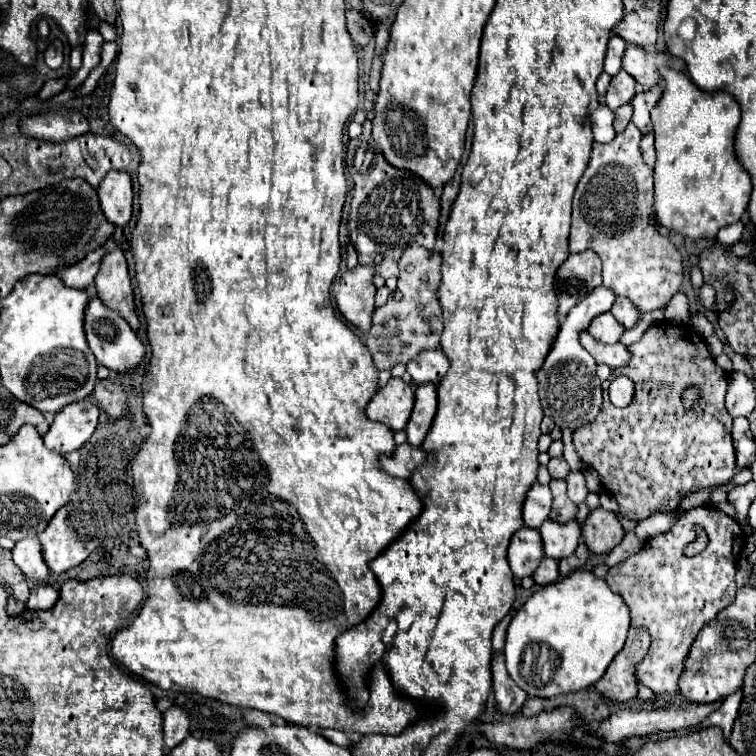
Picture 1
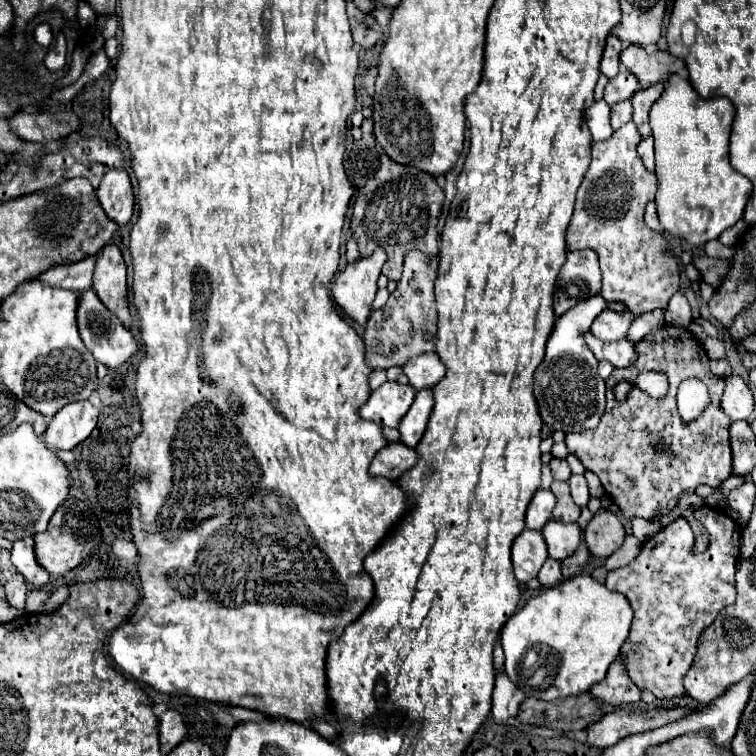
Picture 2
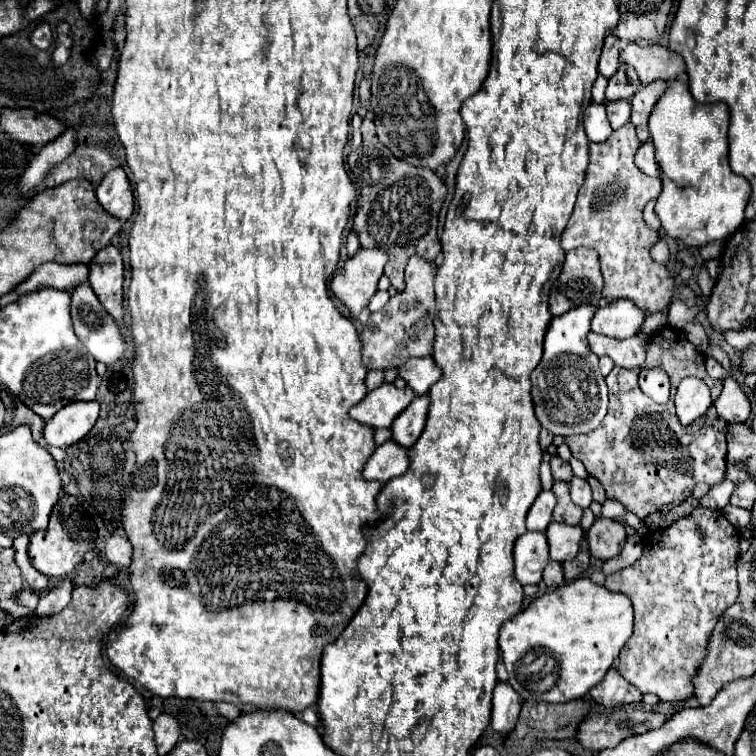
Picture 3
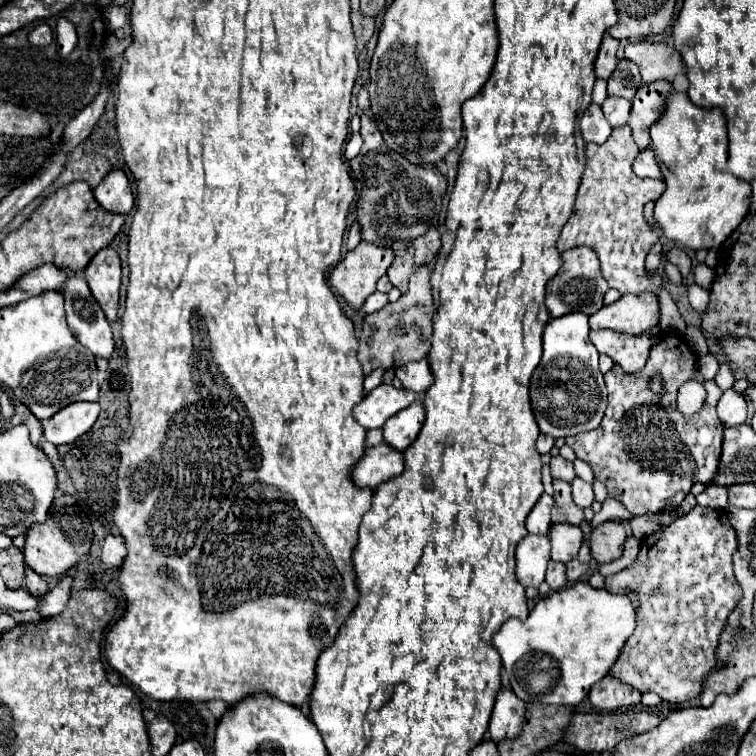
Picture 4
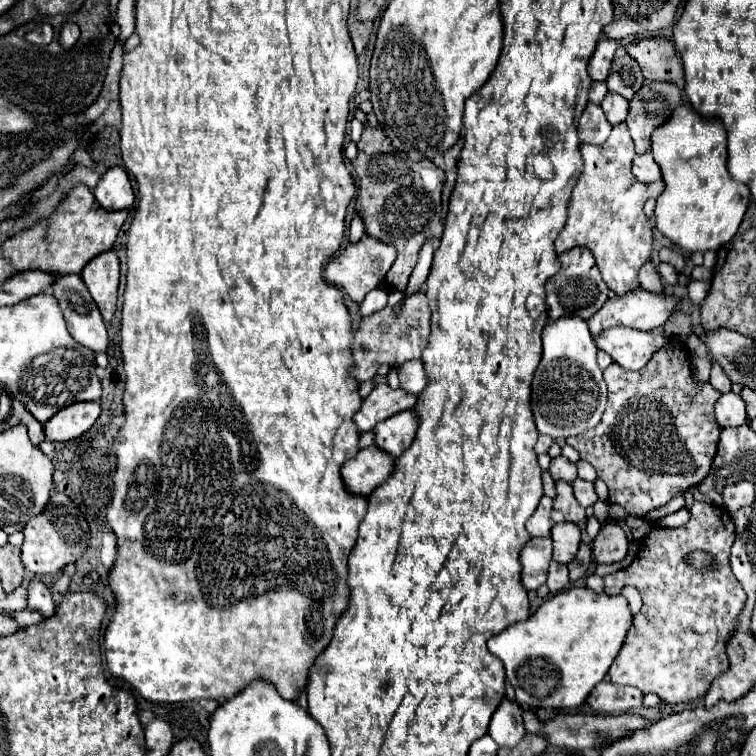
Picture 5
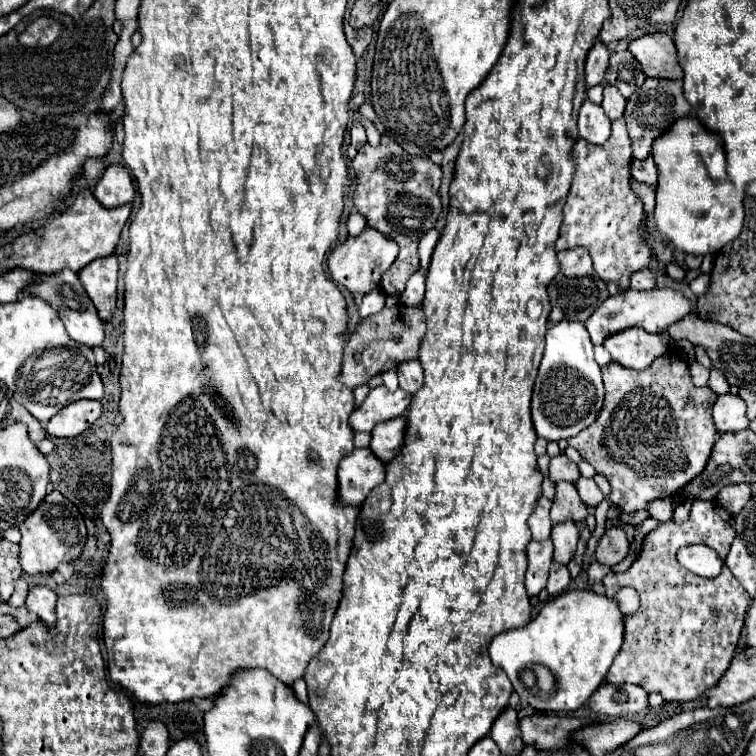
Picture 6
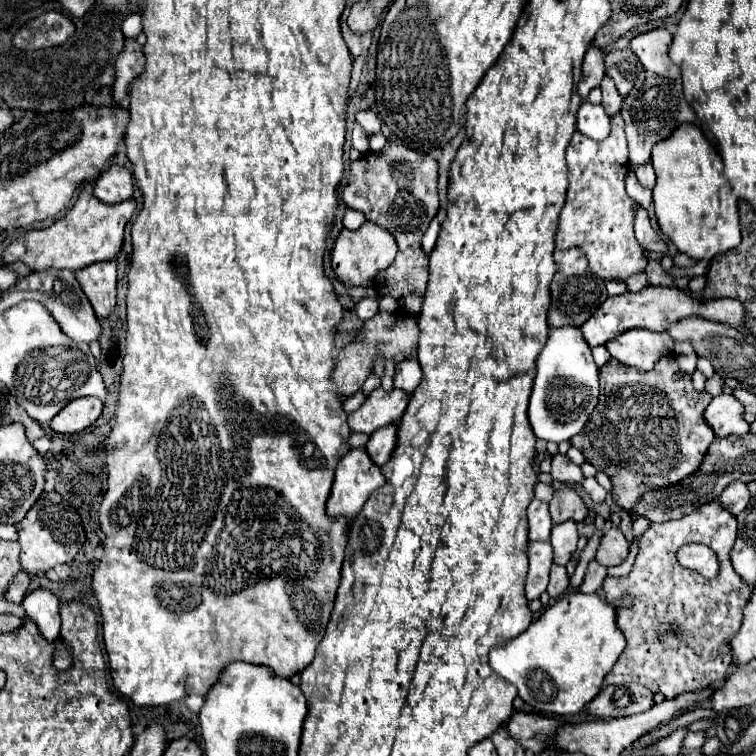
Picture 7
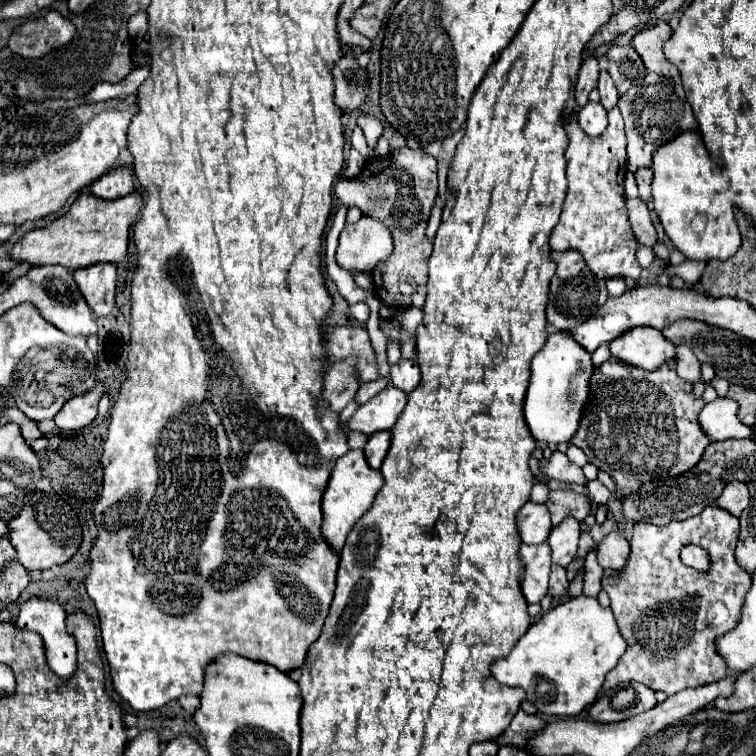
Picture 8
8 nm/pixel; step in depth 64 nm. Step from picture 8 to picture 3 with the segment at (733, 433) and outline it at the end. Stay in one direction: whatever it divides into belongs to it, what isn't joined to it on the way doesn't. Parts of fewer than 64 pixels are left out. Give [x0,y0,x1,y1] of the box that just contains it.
[714,378,750,422]

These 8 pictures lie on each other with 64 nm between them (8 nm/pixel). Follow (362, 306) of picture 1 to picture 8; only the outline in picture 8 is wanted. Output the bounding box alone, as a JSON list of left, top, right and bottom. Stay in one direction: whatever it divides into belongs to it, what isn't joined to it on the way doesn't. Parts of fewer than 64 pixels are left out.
[336,216,394,274]

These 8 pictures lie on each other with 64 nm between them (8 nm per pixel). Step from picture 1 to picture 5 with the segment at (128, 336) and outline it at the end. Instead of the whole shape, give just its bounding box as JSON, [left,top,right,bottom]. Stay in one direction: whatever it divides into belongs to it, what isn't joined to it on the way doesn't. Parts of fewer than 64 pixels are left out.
[52,276,110,352]

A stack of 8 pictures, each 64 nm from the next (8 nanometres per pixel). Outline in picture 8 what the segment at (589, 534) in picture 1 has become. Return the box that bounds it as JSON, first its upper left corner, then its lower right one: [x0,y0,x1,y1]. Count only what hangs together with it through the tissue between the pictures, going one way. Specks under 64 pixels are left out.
[598,530,630,570]

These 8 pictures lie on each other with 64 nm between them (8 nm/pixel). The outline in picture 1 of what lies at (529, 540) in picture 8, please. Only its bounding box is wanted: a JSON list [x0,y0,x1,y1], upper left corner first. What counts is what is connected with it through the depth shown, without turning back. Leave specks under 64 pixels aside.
[522,482,552,528]

